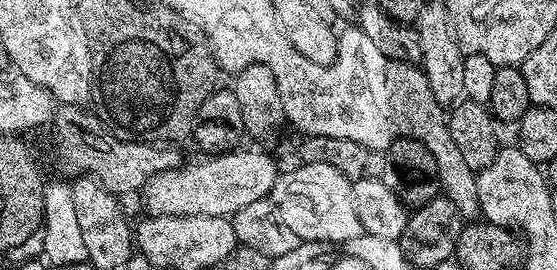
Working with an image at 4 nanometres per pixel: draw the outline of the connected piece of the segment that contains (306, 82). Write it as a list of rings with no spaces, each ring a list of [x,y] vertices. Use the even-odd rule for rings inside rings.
[[[351,27],[344,33],[340,32],[338,38],[339,46],[335,60],[322,65],[305,59],[305,55],[301,55],[301,51],[293,47],[293,43],[281,45],[277,49],[275,47],[279,45],[275,41],[277,35],[273,35],[271,39],[267,39],[265,35],[249,35],[251,41],[239,43],[237,57],[225,57],[225,68],[222,72],[234,75],[256,63],[267,65],[269,71],[273,71],[273,79],[277,79],[277,91],[281,91],[281,107],[286,124],[292,125],[303,137],[329,135],[329,139],[353,139],[353,143],[361,143],[361,147],[380,151],[386,151],[395,141],[404,139],[421,141],[437,163],[442,192],[451,201],[461,218],[474,218],[480,212],[475,182],[476,170],[471,169],[469,163],[465,163],[457,143],[453,143],[453,135],[449,135],[444,106],[439,105],[434,99],[422,68],[410,61],[398,61],[389,59],[389,55],[381,55],[381,50],[367,38],[365,31],[357,27]]]

